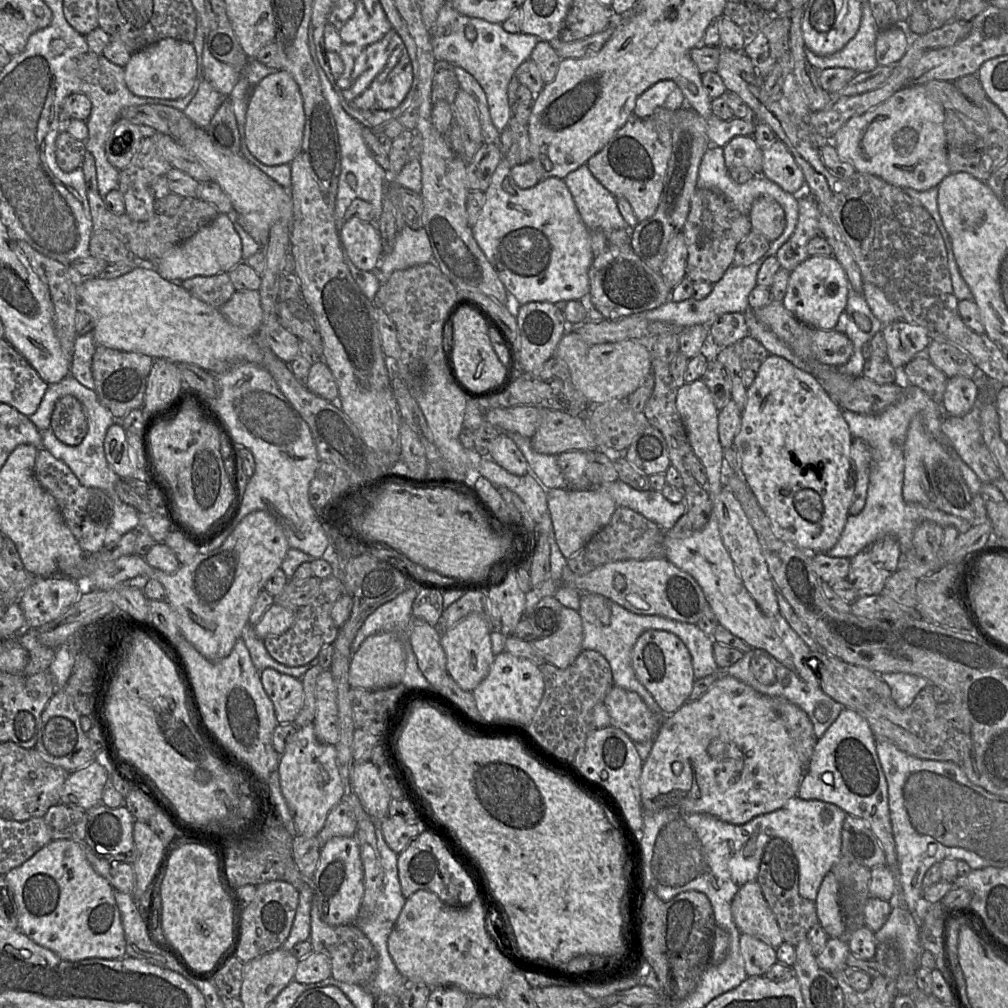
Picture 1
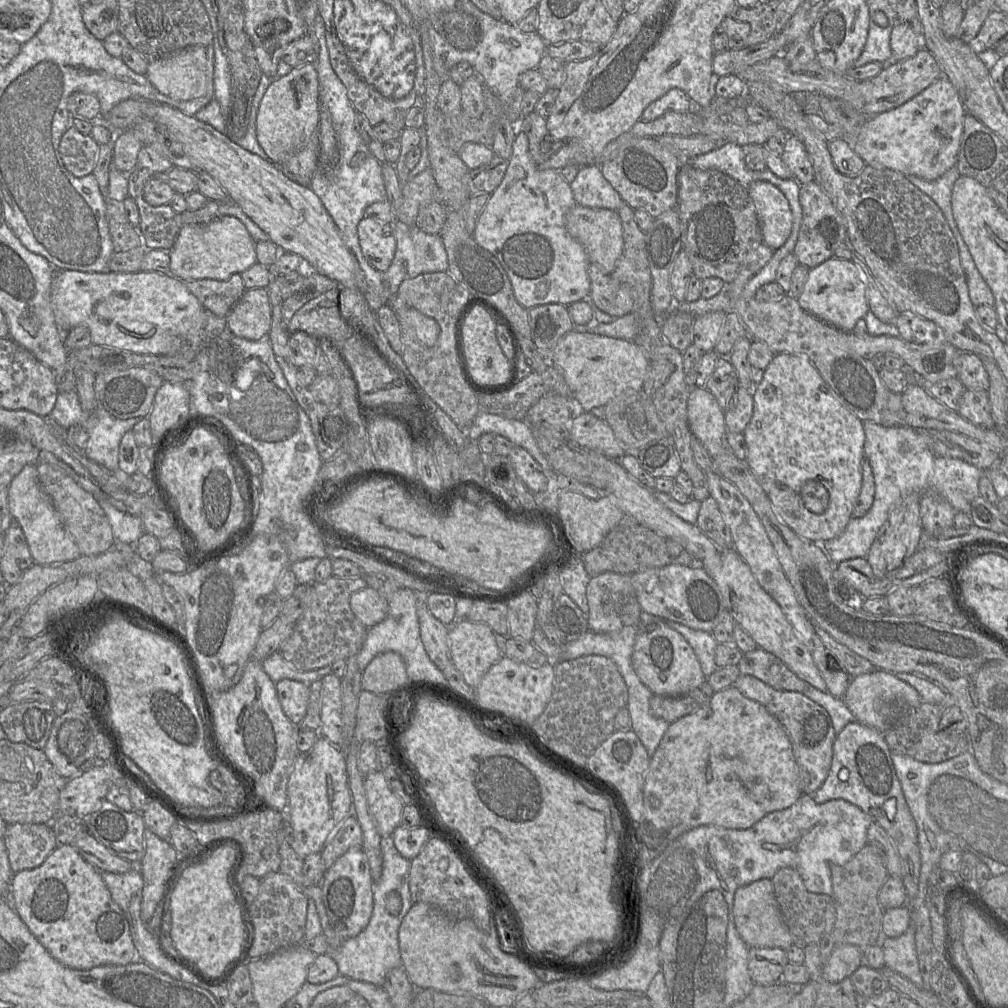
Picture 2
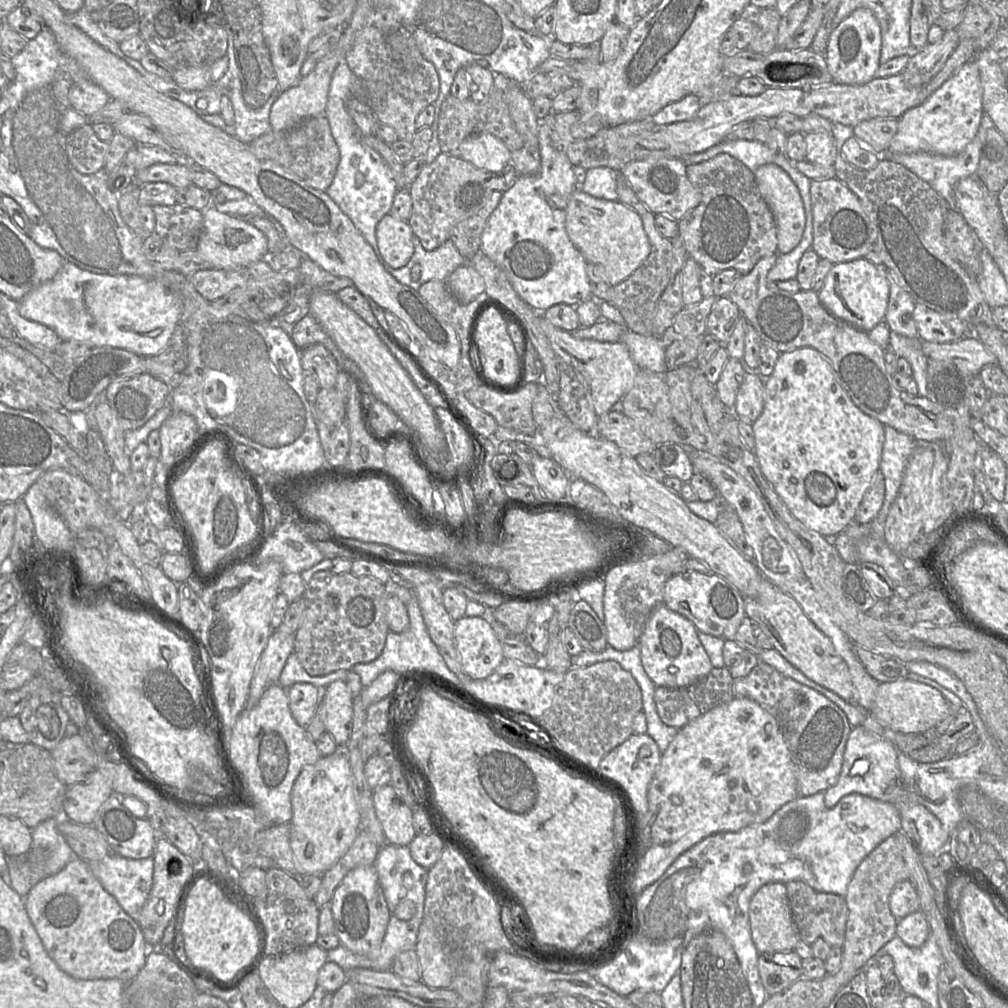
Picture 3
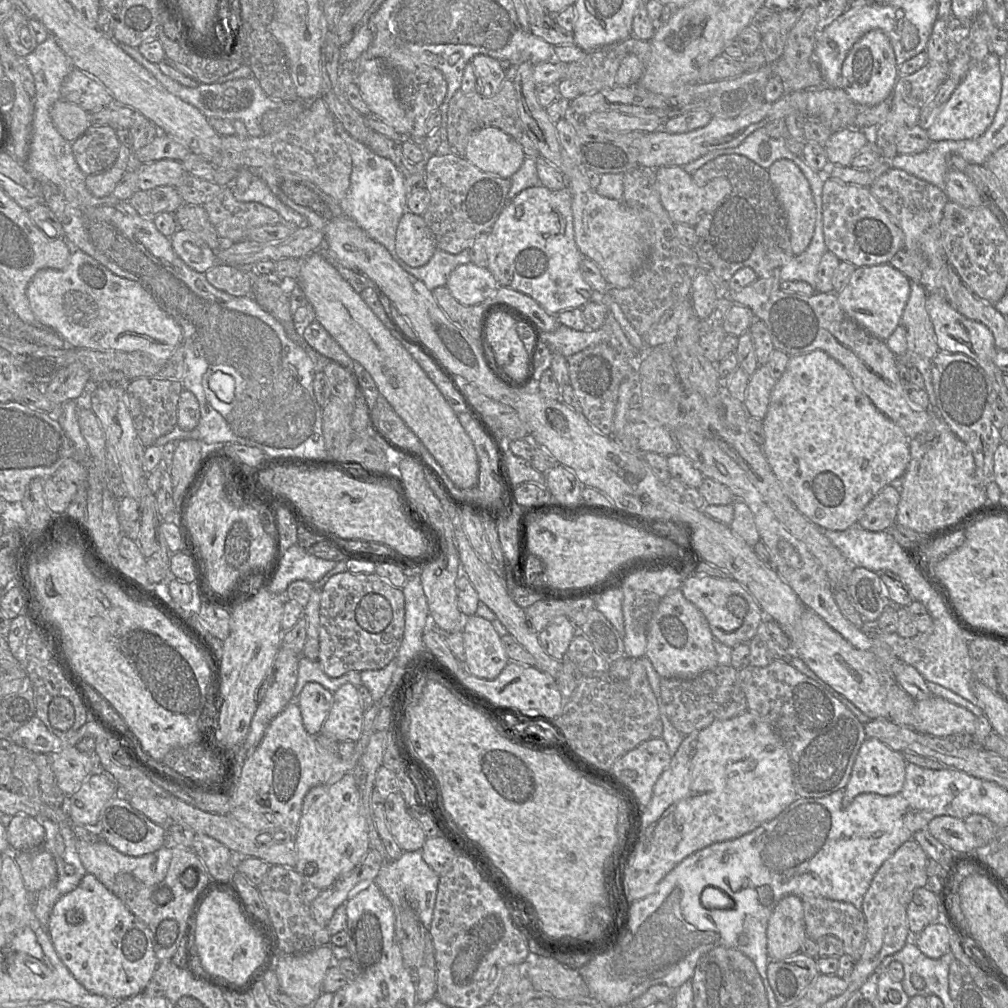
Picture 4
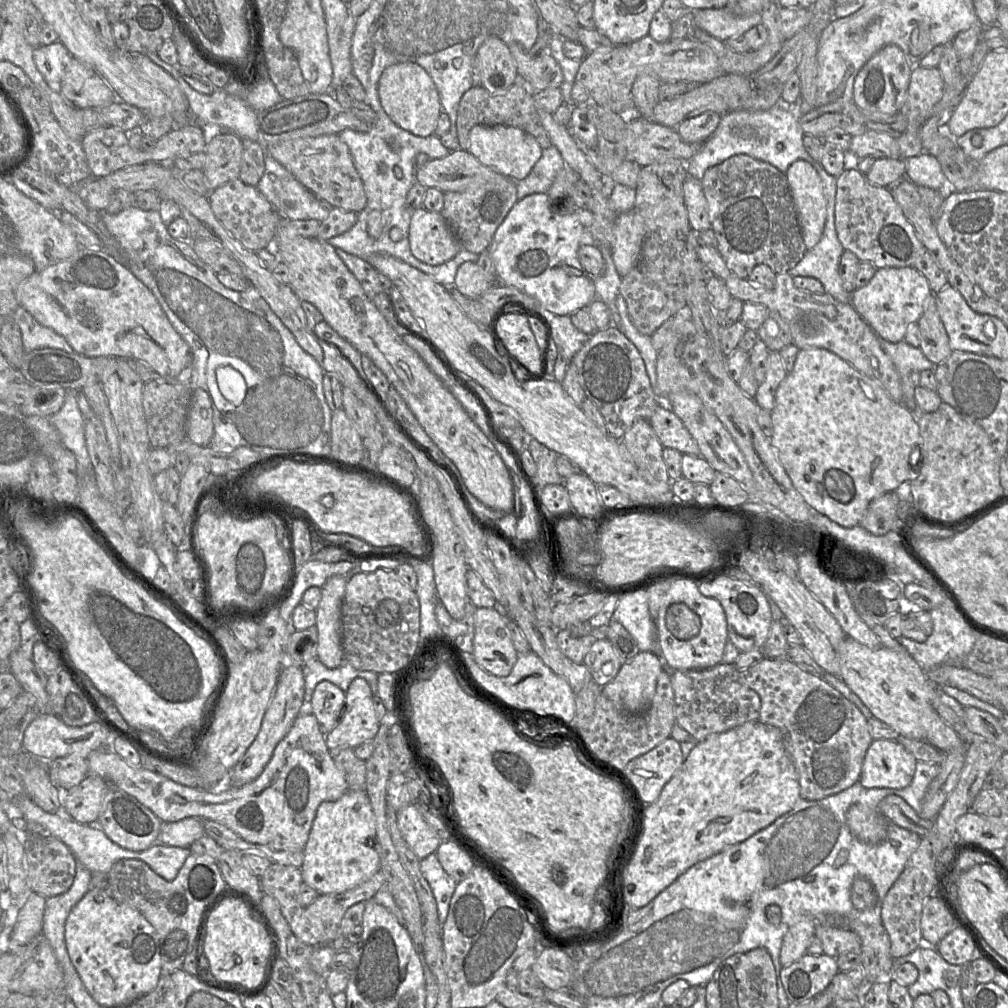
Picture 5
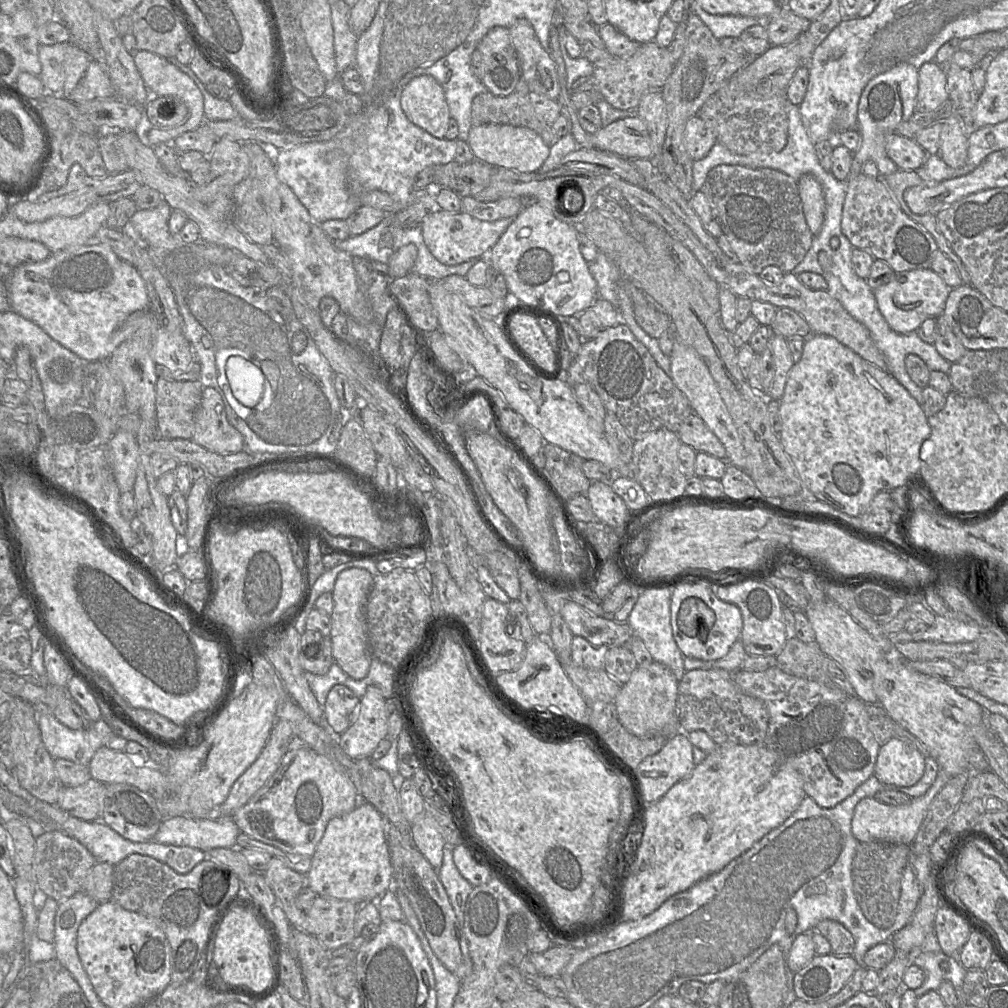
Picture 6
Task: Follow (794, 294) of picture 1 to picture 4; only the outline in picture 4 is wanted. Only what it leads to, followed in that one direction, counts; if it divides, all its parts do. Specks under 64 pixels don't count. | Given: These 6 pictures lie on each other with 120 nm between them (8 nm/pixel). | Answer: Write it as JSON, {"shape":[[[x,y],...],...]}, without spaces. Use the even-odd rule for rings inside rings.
{"shape":[[[889,264],[857,267],[847,285],[835,293],[841,308],[849,318],[871,335],[886,341],[900,325],[910,295],[910,280]]]}

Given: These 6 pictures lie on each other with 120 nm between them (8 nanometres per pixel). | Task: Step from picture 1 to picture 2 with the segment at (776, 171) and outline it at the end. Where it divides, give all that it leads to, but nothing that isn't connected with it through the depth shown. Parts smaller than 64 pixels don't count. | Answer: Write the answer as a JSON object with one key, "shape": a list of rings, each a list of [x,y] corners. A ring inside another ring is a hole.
{"shape":[[[795,136],[787,140],[780,158],[792,173],[792,178],[804,185],[814,181],[814,170],[804,144]]]}

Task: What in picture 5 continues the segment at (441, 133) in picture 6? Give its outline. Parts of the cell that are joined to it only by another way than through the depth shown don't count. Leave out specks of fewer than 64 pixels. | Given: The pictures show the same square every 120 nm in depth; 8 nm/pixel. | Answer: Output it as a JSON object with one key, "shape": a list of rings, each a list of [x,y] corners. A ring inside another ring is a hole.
{"shape":[[[407,62],[387,67],[378,82],[378,95],[386,114],[400,128],[419,137],[435,134],[442,106],[434,81],[422,67]]]}

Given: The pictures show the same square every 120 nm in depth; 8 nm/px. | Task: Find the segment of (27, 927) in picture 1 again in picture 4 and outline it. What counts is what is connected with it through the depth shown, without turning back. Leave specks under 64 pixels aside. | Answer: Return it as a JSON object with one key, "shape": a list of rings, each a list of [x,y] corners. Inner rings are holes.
{"shape":[[[90,873],[77,888],[57,900],[46,930],[75,979],[89,992],[113,1002],[141,993],[159,964],[150,929]]]}

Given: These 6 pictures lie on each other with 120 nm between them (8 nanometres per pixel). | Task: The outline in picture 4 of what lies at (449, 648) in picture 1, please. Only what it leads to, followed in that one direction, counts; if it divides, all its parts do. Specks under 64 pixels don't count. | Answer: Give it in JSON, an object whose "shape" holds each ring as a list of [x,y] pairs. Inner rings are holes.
{"shape":[[[474,614],[468,617],[462,633],[469,672],[486,680],[497,678],[510,660],[492,623]]]}

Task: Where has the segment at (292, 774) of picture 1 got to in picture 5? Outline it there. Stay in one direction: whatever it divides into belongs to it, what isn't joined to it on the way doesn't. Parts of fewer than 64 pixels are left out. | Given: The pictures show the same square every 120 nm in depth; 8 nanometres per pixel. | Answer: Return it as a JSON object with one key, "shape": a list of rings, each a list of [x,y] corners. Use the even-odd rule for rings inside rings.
{"shape":[[[348,789],[337,801],[322,802],[317,808],[300,868],[303,882],[320,894],[339,894],[350,890],[380,869],[375,817],[364,790]]]}

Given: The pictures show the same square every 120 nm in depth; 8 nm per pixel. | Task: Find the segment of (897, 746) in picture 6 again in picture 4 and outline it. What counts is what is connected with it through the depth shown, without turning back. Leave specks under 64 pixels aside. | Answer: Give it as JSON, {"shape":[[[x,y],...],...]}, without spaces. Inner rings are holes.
{"shape":[[[866,738],[860,747],[852,768],[850,779],[844,788],[843,807],[847,807],[852,800],[862,793],[876,793],[890,796],[899,793],[905,782],[906,765],[902,753],[893,750],[876,738]]]}

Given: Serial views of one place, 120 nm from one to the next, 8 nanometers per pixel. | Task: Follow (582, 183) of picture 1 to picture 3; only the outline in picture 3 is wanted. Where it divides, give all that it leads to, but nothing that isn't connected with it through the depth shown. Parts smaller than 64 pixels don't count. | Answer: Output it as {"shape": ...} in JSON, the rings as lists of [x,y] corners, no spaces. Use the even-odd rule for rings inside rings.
{"shape":[[[608,167],[590,168],[586,171],[586,178],[580,189],[599,199],[609,201],[618,200],[617,180],[620,173]]]}

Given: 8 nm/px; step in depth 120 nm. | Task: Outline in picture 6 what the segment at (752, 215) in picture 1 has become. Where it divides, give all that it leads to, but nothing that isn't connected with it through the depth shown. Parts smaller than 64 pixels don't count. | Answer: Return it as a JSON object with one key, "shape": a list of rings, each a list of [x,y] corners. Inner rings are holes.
{"shape":[[[810,174],[803,175],[797,180],[797,184],[807,225],[815,236],[825,218],[823,189],[817,179]]]}

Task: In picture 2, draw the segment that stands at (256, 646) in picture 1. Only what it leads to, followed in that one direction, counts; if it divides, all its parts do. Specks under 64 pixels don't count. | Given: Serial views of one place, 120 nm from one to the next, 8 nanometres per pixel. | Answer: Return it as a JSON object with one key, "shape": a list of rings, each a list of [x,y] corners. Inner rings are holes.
{"shape":[[[279,651],[264,659],[261,666],[274,683],[282,679],[290,679],[310,685],[316,680],[322,680],[328,674],[335,674],[328,666],[311,671],[300,671],[286,661]]]}

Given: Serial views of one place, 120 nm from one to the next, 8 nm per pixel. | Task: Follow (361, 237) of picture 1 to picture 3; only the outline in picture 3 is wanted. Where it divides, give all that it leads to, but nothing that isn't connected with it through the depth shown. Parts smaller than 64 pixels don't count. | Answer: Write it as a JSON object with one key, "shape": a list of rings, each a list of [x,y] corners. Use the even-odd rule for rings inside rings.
{"shape":[[[384,216],[376,227],[377,251],[388,266],[402,268],[414,253],[414,233],[407,221]]]}

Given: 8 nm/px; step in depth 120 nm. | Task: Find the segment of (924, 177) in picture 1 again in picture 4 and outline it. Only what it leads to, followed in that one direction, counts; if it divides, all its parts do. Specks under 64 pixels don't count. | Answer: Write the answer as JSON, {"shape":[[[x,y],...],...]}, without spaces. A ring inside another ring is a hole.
{"shape":[[[989,53],[969,70],[927,128],[928,137],[932,142],[973,139],[987,130],[993,122],[1001,99],[1001,64],[1001,58]]]}

